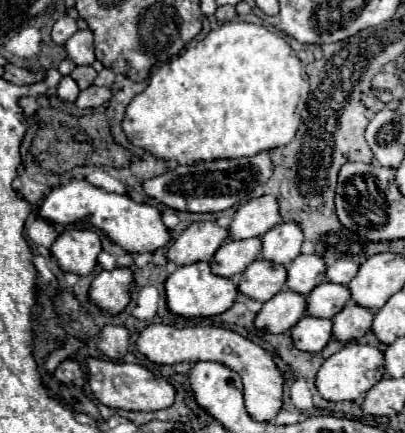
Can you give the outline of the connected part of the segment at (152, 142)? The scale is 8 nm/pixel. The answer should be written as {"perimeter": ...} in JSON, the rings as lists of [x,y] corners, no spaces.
{"perimeter":[[[225,22],[221,28],[211,30],[199,44],[193,48],[185,48],[179,56],[160,66],[159,70],[149,78],[149,86],[137,94],[131,104],[127,106],[125,118],[123,118],[123,130],[129,142],[135,146],[141,146],[163,160],[177,160],[179,164],[193,164],[195,160],[217,160],[217,158],[243,158],[243,156],[255,156],[261,150],[271,150],[283,144],[289,144],[297,132],[297,126],[301,122],[301,112],[307,107],[309,96],[309,78],[305,74],[303,62],[293,54],[291,46],[277,36],[275,32],[267,30],[261,24],[247,24],[247,22]]]}

